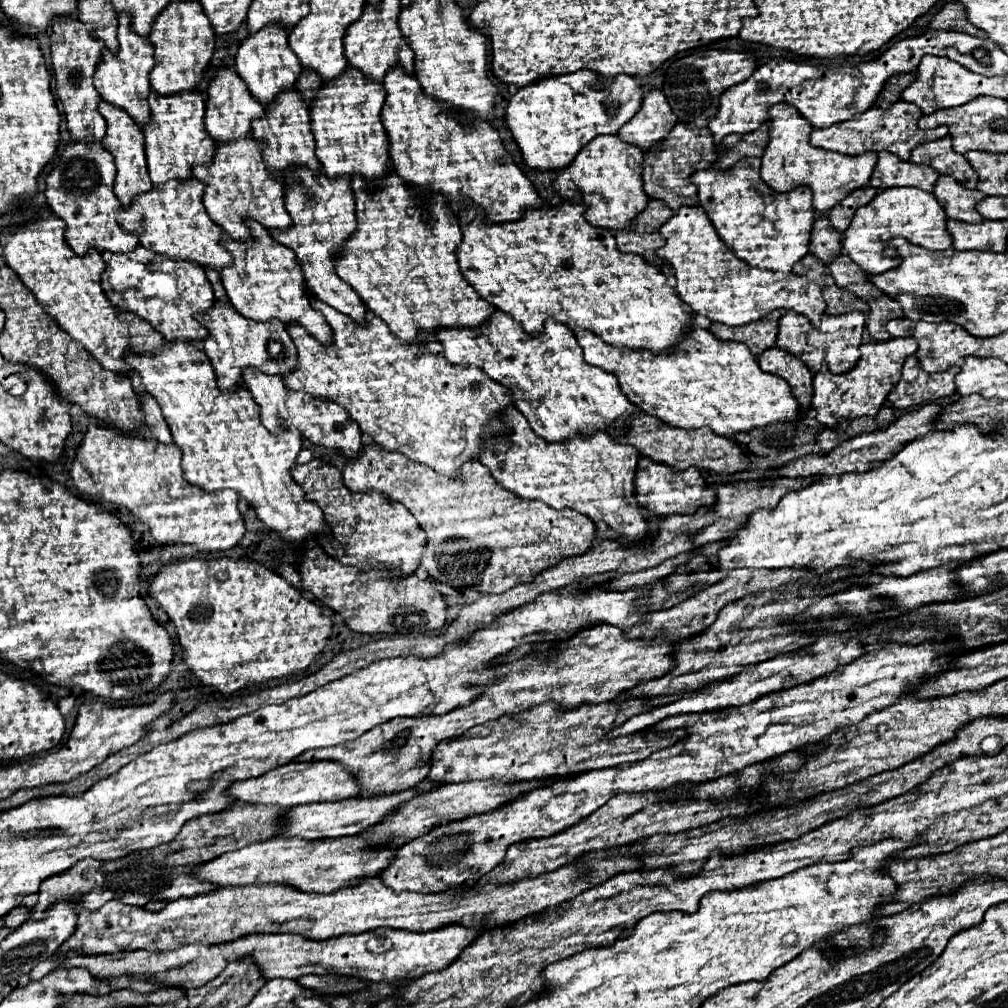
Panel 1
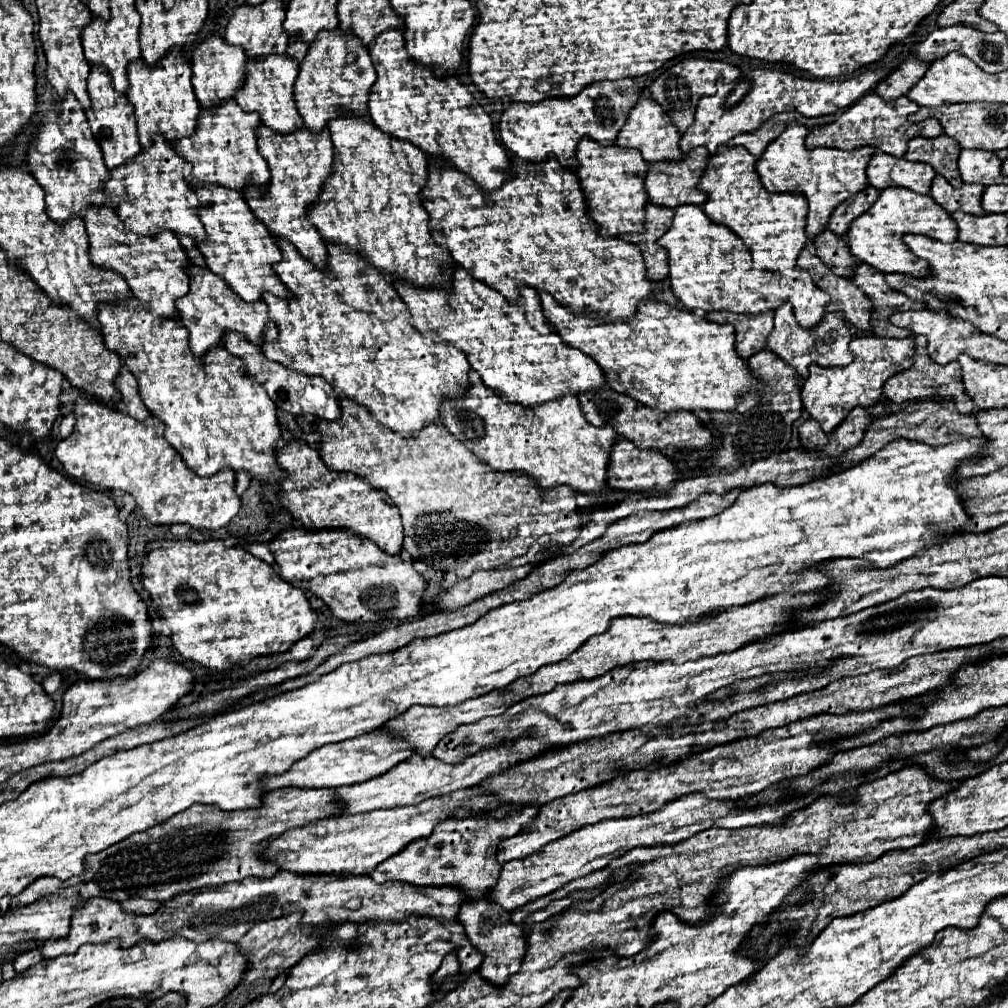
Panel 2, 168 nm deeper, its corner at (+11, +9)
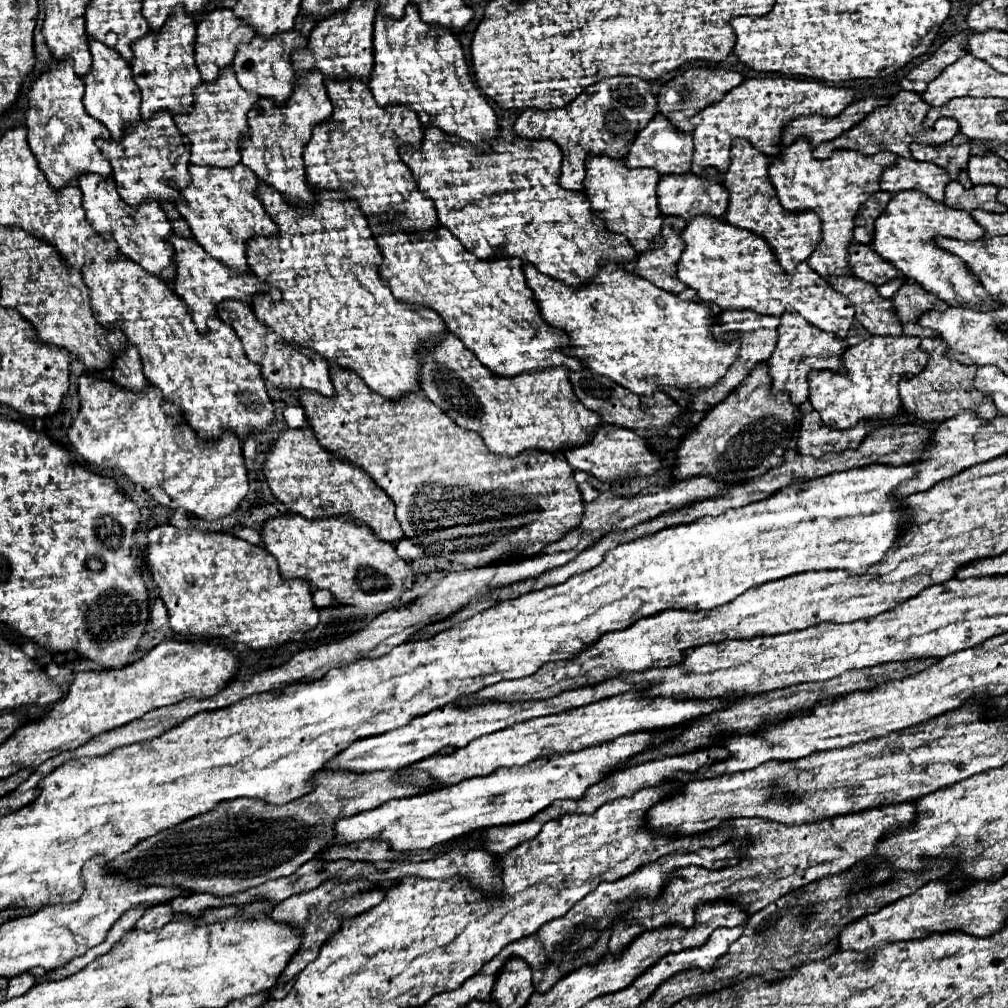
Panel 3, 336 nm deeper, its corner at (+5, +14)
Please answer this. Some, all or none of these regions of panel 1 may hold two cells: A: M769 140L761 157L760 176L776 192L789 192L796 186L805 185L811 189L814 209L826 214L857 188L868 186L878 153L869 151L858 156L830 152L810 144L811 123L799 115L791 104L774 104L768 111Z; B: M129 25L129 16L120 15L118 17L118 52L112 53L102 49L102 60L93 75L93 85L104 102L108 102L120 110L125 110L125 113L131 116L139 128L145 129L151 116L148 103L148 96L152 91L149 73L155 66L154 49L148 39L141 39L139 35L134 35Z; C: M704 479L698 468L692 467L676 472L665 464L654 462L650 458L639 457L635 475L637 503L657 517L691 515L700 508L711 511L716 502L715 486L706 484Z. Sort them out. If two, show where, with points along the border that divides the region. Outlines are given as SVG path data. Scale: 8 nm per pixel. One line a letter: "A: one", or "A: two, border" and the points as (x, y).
A: one
B: one
C: one

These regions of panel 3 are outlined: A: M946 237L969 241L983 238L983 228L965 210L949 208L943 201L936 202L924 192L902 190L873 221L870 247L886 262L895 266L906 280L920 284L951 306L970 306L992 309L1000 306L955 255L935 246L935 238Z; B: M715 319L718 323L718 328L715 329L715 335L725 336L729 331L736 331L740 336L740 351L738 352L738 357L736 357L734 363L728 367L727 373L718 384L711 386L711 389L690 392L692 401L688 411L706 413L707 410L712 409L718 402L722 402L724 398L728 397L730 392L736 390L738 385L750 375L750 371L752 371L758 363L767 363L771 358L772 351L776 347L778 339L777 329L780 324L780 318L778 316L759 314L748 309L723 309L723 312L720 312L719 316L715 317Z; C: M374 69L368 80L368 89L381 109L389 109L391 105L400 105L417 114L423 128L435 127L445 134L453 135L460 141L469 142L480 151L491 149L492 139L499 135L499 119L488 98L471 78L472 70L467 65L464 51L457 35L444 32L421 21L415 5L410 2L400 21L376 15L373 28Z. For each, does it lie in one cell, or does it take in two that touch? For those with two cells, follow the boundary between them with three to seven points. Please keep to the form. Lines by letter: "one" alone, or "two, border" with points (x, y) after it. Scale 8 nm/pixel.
A: one
B: one
C: one

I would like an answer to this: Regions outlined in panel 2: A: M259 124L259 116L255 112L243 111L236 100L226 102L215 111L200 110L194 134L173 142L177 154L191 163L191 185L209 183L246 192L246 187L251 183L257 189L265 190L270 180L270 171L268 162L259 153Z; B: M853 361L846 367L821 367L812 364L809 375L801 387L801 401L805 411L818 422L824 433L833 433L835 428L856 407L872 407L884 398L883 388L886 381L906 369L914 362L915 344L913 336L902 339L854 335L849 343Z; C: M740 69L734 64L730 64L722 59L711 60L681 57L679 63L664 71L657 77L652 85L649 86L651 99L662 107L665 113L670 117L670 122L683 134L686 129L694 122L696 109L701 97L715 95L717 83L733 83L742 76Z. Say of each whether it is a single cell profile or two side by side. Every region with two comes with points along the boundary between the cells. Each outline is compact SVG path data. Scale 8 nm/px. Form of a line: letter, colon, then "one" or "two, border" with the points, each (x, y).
A: one
B: one
C: one

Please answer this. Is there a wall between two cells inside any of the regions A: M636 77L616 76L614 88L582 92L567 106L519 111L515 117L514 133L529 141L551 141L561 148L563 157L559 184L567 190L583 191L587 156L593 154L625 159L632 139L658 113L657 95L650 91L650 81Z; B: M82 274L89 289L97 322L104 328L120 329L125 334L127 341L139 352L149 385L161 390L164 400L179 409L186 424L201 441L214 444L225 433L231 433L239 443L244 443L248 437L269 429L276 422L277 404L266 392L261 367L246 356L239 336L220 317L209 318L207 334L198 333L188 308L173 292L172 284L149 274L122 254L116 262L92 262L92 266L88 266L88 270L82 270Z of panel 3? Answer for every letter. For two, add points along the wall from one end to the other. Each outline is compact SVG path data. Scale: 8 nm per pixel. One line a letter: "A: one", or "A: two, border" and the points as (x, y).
A: one
B: one

